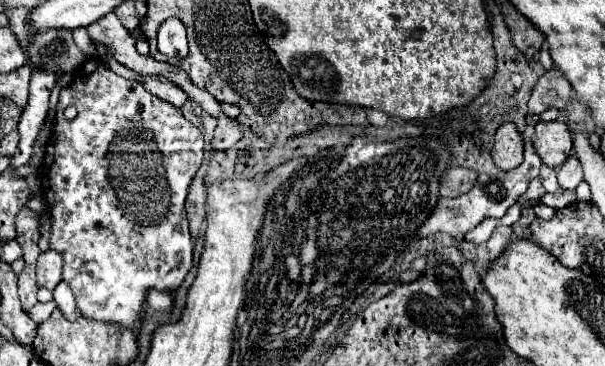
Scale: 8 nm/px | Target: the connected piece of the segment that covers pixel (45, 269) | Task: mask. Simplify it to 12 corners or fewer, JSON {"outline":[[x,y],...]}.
{"outline":[[55,250],[39,254],[37,286],[61,282],[63,258]]}

